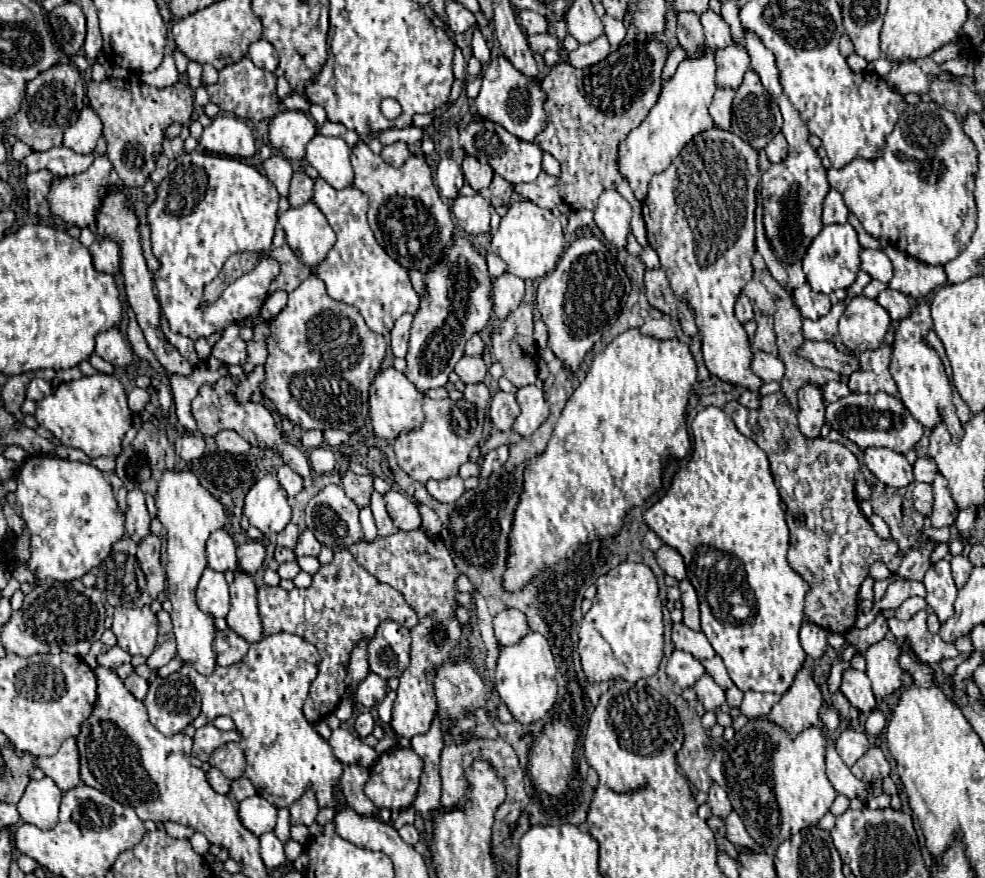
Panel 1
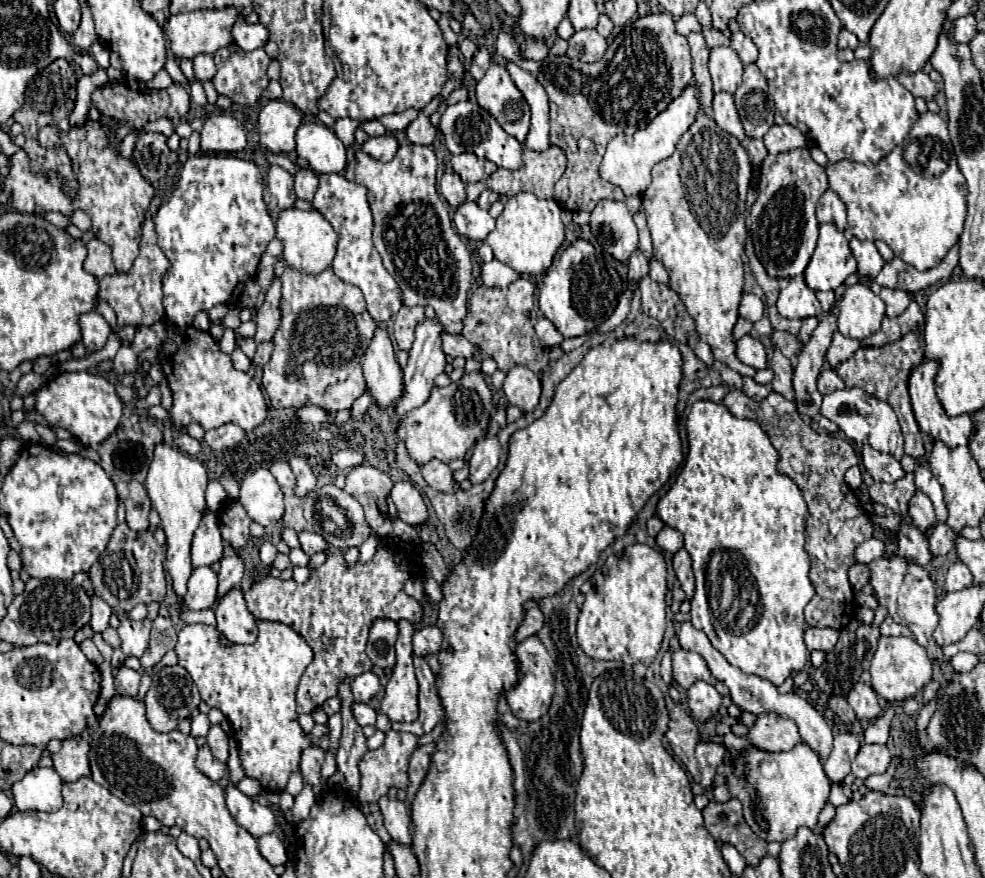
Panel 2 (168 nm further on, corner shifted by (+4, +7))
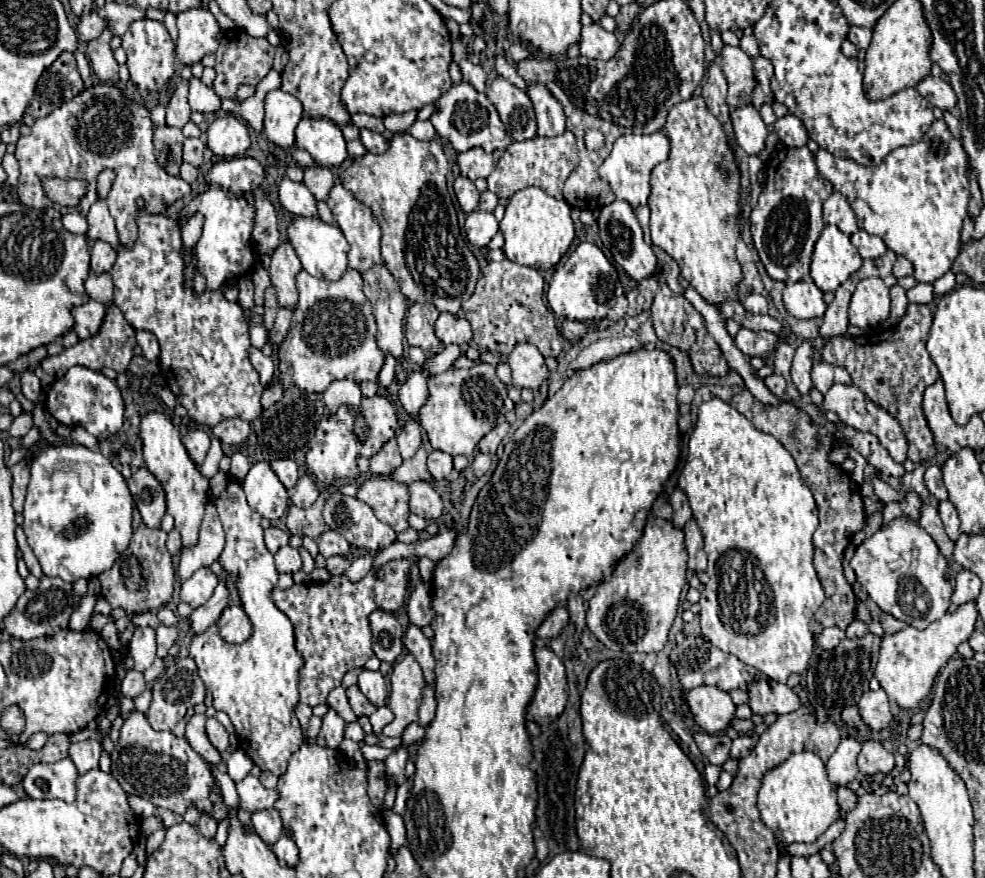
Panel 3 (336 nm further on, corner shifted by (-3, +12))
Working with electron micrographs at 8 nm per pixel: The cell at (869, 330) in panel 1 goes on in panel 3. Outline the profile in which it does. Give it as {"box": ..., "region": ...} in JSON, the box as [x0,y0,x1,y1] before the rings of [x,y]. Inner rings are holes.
{"box":[849,278,889,328],"region":[[[865,278],[857,284],[849,304],[849,324],[867,328],[889,316],[889,288],[881,278]]]}

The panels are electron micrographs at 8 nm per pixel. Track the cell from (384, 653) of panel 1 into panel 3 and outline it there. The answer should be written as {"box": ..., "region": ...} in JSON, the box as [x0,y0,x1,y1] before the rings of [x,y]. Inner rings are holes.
{"box":[369,610,403,662],"region":[[[375,610],[369,616],[371,632],[373,632],[373,652],[379,660],[395,662],[403,654],[403,628],[397,618],[389,612]]]}

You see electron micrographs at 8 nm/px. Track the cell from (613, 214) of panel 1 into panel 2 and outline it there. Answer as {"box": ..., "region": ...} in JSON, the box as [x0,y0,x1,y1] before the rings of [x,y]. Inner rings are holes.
{"box":[590,201,638,261],"region":[[[598,201],[590,213],[590,229],[600,247],[618,261],[628,261],[638,247],[638,231],[624,201]]]}

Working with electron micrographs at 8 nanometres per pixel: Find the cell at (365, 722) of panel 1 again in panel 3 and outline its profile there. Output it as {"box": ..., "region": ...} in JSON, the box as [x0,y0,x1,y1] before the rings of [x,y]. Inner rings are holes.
{"box":[347,686,377,716],"region":[[[349,686],[347,688],[347,698],[349,698],[349,704],[353,708],[353,712],[357,716],[371,716],[377,708],[359,692],[359,686]]]}

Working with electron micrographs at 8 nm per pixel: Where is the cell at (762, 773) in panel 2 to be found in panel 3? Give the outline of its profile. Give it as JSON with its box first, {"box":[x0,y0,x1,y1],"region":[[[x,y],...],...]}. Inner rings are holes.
{"box":[757,752,841,844],"region":[[[813,752],[791,754],[781,766],[769,770],[763,776],[757,808],[761,812],[761,822],[773,830],[777,842],[783,844],[811,844],[841,816],[841,808],[837,804],[837,786],[829,782],[823,760]]]}

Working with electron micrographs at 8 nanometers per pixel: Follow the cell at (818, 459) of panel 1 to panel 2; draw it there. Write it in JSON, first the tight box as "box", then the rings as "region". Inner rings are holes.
{"box":[722,389,874,629],"region":[[[734,389],[726,393],[722,403],[732,415],[758,421],[780,455],[778,473],[790,477],[808,503],[804,551],[810,557],[810,581],[816,589],[816,597],[806,605],[806,623],[810,627],[844,629],[854,619],[854,593],[850,589],[848,569],[856,563],[856,547],[870,539],[874,531],[870,515],[866,515],[864,505],[844,481],[844,473],[852,465],[858,465],[852,445],[826,431],[814,431],[796,411],[796,405],[774,391],[762,401],[752,401],[740,389]]]}

